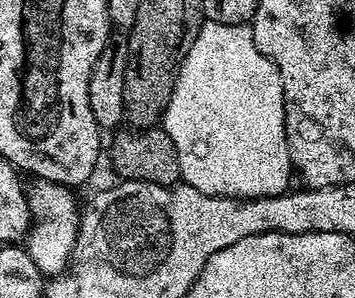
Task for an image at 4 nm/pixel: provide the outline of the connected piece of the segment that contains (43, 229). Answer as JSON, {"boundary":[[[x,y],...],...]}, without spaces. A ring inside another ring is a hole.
{"boundary":[[[41,179],[35,180],[33,184],[34,186],[29,186],[28,189],[32,224],[24,238],[24,248],[32,255],[32,263],[36,263],[36,267],[40,267],[44,275],[65,273],[78,234],[80,204],[78,205],[77,199],[70,194],[73,192],[67,186]]]}

